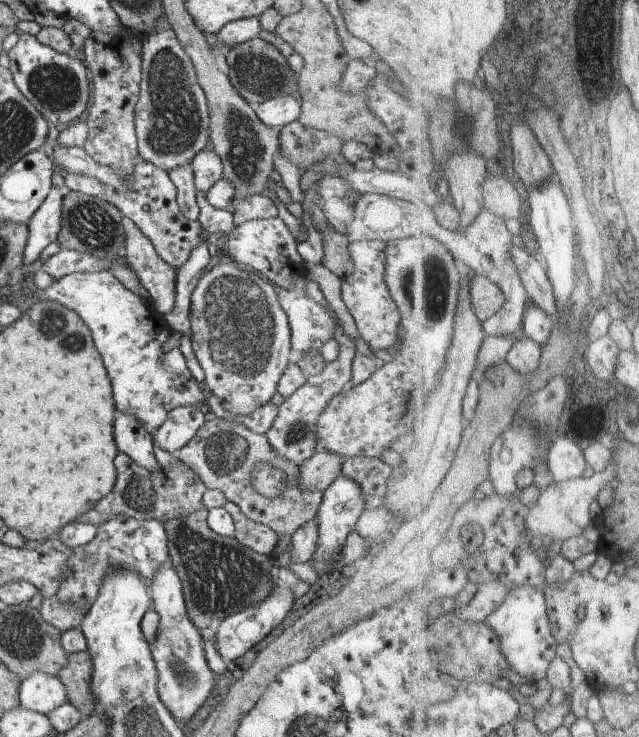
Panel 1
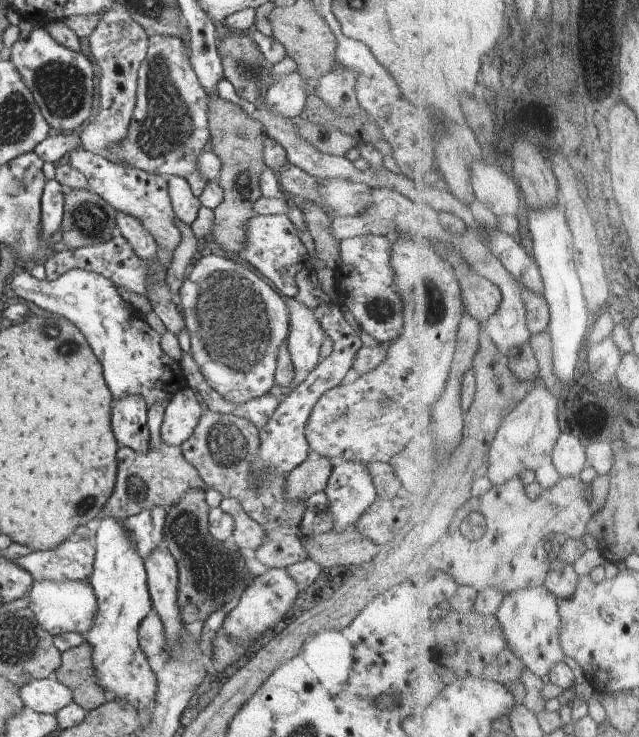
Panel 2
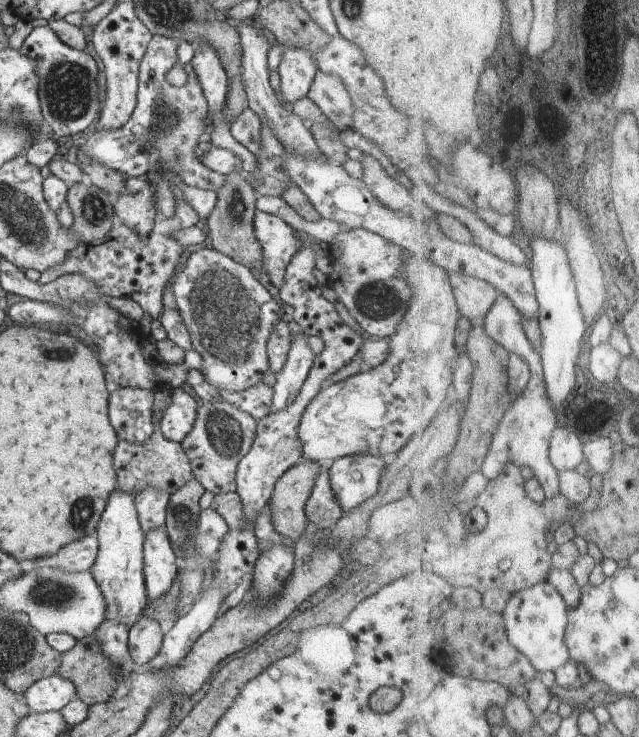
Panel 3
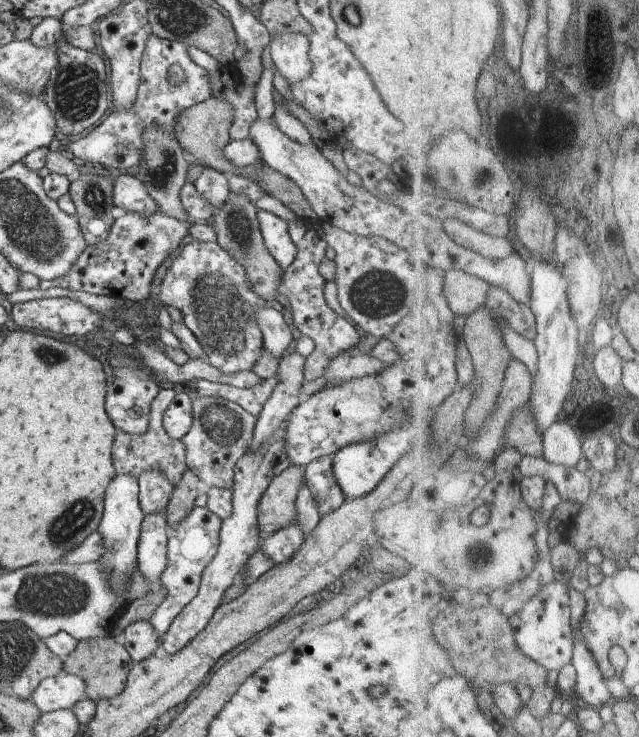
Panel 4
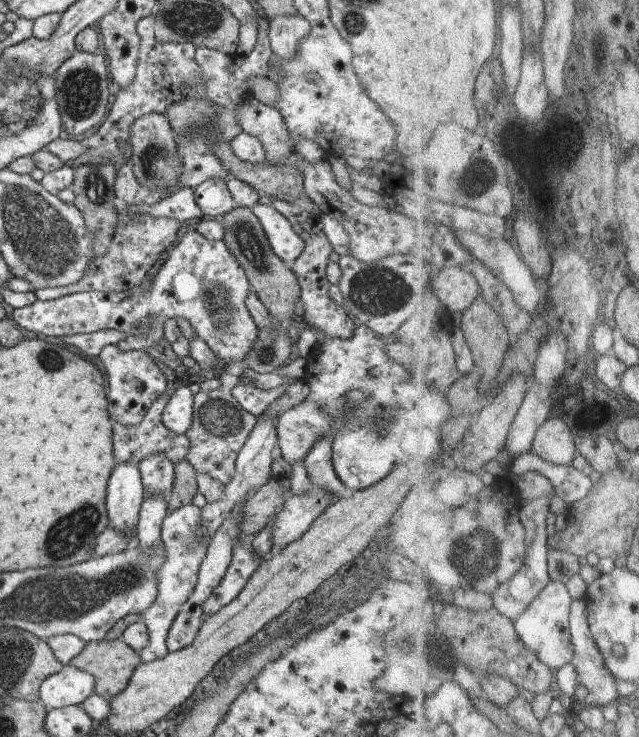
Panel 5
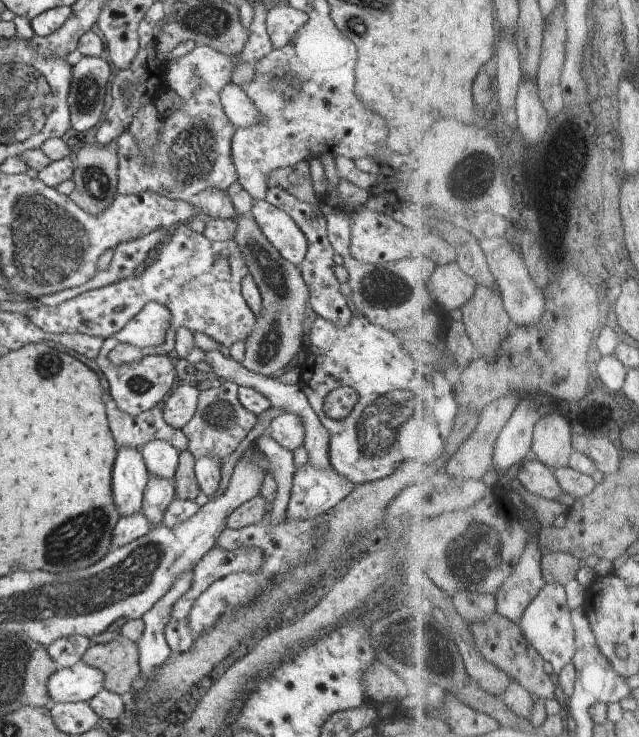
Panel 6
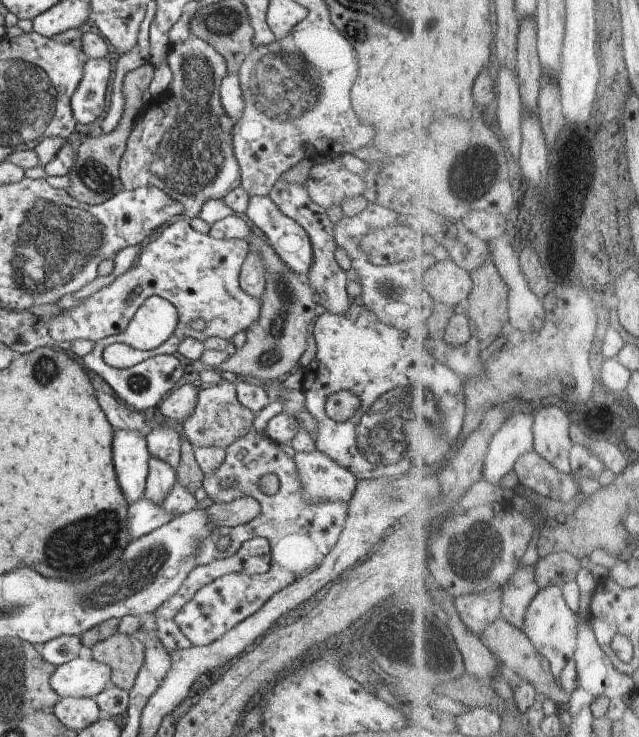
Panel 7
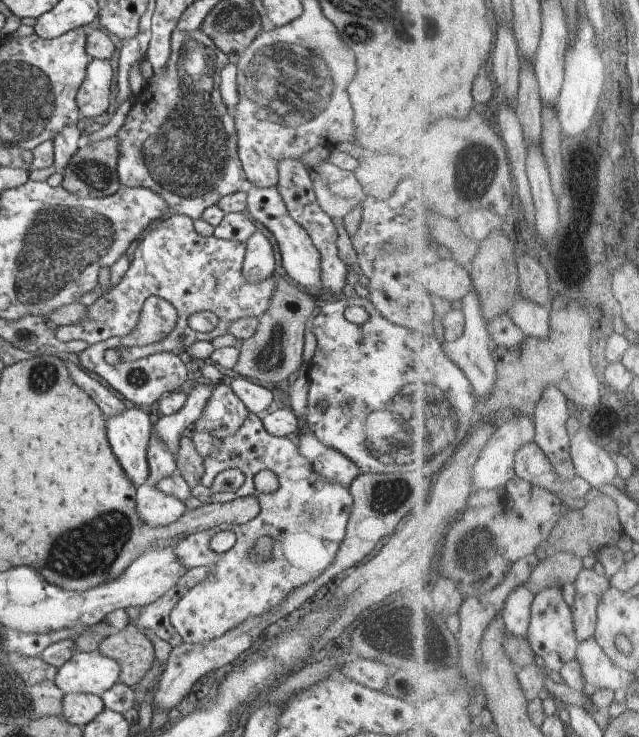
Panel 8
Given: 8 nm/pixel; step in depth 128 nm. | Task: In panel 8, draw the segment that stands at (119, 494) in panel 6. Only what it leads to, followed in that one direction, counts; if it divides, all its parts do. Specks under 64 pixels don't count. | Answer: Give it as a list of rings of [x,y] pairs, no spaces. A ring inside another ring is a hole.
[[[136,406],[107,419],[107,437],[126,476],[138,488],[147,482],[147,448],[154,418]]]

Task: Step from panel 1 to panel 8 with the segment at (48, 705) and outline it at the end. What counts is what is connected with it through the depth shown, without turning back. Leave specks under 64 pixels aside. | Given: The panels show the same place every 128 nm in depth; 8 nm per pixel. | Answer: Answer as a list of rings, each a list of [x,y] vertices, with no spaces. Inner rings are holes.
[[[100,651],[76,653],[57,669],[55,683],[64,694],[90,693],[100,696],[119,682],[119,662]]]

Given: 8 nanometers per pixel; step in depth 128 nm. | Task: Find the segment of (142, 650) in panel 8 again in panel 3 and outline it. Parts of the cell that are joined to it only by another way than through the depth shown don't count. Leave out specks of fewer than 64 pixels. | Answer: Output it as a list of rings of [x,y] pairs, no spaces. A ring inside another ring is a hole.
[[[92,636],[81,638],[68,652],[61,655],[56,674],[73,683],[76,698],[91,707],[96,703],[106,702],[114,692],[117,680],[114,679],[112,668],[113,664],[104,656],[100,643]]]

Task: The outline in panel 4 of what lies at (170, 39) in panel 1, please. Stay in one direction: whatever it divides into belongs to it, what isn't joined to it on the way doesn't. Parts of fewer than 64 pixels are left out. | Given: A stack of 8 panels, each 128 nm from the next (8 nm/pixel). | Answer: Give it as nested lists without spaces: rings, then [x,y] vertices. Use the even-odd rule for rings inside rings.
[[[150,34],[142,53],[140,82],[133,105],[128,109],[112,110],[109,117],[91,130],[89,135],[71,142],[62,151],[83,159],[84,162],[99,162],[100,166],[110,170],[132,170],[132,167],[136,167],[143,154],[142,135],[145,128],[160,127],[169,134],[174,134],[175,122],[186,109],[213,96],[208,71],[190,59],[187,48],[184,43]],[[172,64],[179,64],[186,73],[186,79],[179,84],[170,84],[168,79],[168,67]],[[204,166],[193,185],[205,198],[205,201],[208,201],[216,209],[224,204],[231,193],[229,176],[212,167]]]

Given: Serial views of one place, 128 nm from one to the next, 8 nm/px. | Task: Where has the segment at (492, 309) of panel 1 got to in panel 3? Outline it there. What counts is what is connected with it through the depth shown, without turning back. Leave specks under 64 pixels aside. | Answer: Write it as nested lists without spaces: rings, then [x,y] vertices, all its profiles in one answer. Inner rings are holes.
[[[457,273],[452,278],[465,316],[477,323],[485,320],[501,296],[499,288],[486,279],[472,275]]]

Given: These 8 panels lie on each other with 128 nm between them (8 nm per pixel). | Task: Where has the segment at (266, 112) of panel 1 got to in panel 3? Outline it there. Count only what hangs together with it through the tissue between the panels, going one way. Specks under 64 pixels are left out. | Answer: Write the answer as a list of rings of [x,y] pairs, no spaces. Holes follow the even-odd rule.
[[[285,48],[277,68],[280,75],[280,94],[287,107],[307,96],[318,66],[305,50]]]

